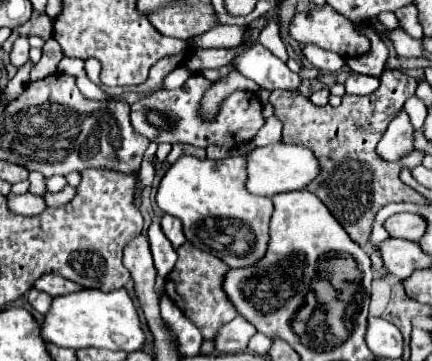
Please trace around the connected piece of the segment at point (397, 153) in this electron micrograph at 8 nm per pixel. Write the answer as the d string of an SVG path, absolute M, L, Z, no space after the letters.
M402 110L390 122L386 134L378 142L376 152L384 160L398 160L398 158L406 156L412 150L412 132L414 132L414 128L410 124L410 116L406 114L406 110Z

